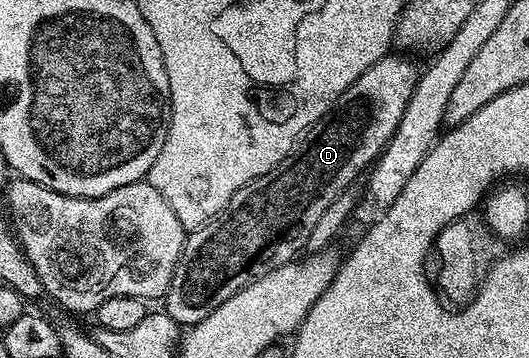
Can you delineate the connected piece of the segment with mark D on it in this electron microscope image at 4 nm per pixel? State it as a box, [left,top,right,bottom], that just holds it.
[164,52,420,328]

